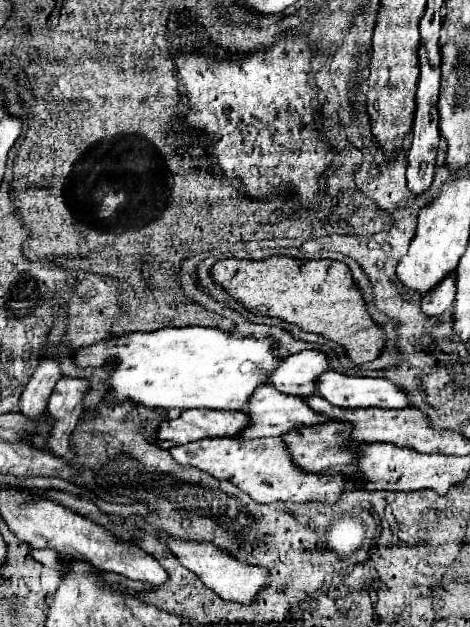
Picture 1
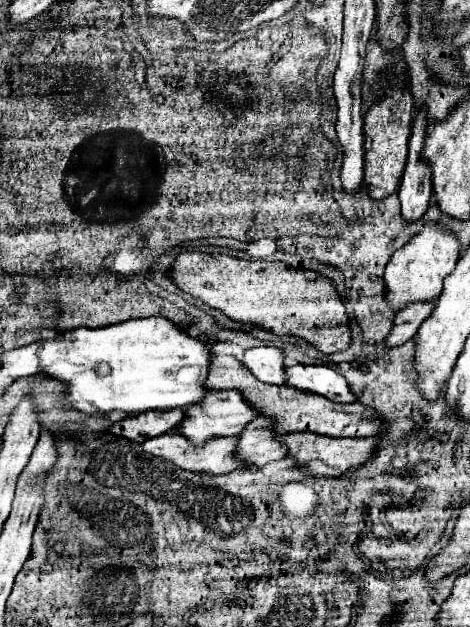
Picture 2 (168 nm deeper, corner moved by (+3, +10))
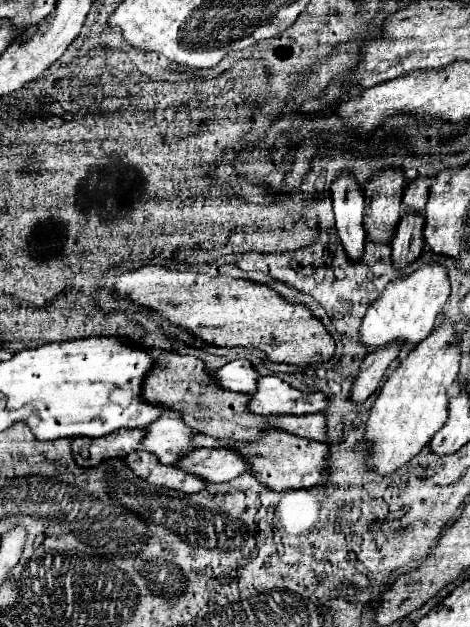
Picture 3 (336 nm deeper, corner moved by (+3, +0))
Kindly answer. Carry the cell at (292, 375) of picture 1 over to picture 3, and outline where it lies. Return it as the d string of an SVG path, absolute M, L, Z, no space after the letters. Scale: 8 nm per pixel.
M237 358L213 372L213 378L221 388L245 394L253 394L253 386L257 386L259 376L261 374L257 372L257 368L245 358Z

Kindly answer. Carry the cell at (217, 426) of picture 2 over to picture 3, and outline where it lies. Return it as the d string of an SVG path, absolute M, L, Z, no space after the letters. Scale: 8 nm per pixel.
M169 410L147 426L143 448L153 452L163 464L177 464L177 458L197 450L193 446L193 434L197 432L191 430L187 422L183 422L183 414Z

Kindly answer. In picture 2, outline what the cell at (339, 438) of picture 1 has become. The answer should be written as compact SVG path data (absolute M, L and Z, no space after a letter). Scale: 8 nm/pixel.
M263 418L251 420L239 434L239 442L235 448L237 460L255 468L263 468L273 460L285 458L285 448L277 444L275 436L277 434L273 432L269 420Z

